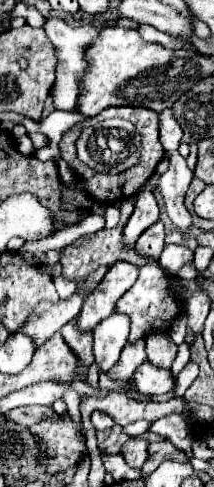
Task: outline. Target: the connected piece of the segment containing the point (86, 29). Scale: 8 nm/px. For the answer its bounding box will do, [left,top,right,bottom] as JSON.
[43,16,99,112]

